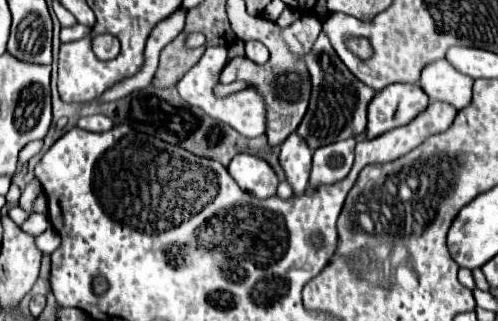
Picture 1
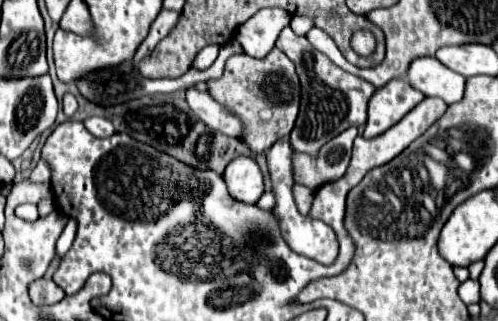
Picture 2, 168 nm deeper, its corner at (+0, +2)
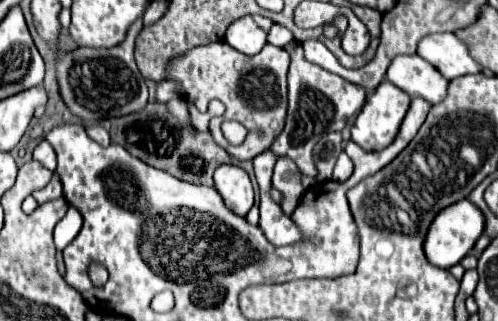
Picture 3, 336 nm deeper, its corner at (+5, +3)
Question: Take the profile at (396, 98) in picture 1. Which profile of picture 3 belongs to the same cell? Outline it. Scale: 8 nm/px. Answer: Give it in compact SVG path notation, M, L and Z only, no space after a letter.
M387 79L381 81L381 85L367 95L367 101L365 101L363 109L361 109L361 113L357 115L357 119L351 127L351 139L367 151L383 149L385 145L389 145L395 139L395 135L399 131L399 125L401 125L401 121L403 121L403 117L409 109L409 103L411 103L411 97L405 91L401 91L399 87L395 87Z

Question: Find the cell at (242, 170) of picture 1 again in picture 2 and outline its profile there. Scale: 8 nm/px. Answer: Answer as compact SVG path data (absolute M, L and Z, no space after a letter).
M238 156L234 158L224 174L222 174L228 192L232 198L236 198L238 202L244 204L256 204L258 198L264 192L264 182L262 182L262 172L258 168L258 164L248 158L248 156Z

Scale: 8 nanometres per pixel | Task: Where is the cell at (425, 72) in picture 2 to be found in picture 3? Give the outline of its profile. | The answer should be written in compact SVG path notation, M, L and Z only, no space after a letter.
M419 55L395 57L387 69L387 79L411 97L423 97L431 105L445 99L449 85L449 81Z

